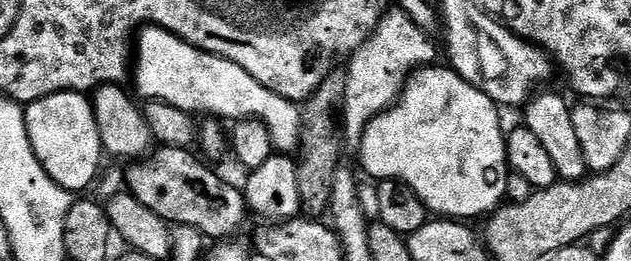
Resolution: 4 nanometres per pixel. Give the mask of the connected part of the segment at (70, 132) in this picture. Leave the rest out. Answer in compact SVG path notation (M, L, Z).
M76 91L52 93L38 101L28 102L24 111L27 135L43 171L47 171L47 175L51 175L59 187L74 195L80 194L80 189L87 188L96 179L97 168L103 158L92 100L86 94Z

